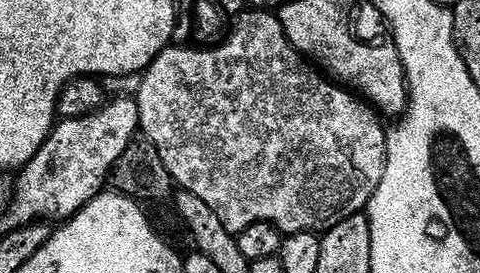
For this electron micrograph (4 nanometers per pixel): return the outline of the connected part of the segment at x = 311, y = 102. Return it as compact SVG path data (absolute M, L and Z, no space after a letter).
M276 20L265 21L262 23L262 25L260 25L260 23L257 21L245 21L241 26L238 27L237 30L234 31L233 34L230 35L229 38L226 39L225 42L222 43L221 46L218 47L218 49L205 49L209 47L177 47L181 49L173 48L174 47L166 47L166 49L163 50L163 52L153 60L152 65L150 65L149 68L145 70L143 76L140 78L140 81L142 80L141 90L139 90L138 93L135 93L135 100L137 102L137 106L139 107L139 115L141 116L140 132L142 134L146 133L146 135L149 136L148 144L161 154L163 163L167 167L167 171L171 174L171 176L173 176L174 182L176 182L176 184L180 186L184 192L193 193L199 199L203 199L203 203L207 203L207 207L211 207L219 215L219 219L225 226L227 226L230 233L234 235L241 233L247 227L254 225L254 223L257 221L268 221L270 224L276 225L277 228L281 230L282 234L285 235L299 233L305 230L313 231L317 229L316 225L319 224L320 221L327 220L328 217L332 215L332 213L338 212L337 214L340 214L342 212L340 209L343 208L344 205L348 203L348 201L354 201L354 203L357 204L357 207L365 207L368 204L369 198L379 187L380 180L385 177L384 167L387 129L384 129L384 127L381 126L379 122L377 122L378 114L374 112L374 110L370 108L368 104L362 103L356 96L354 96L352 92L346 91L340 84L326 79L320 72L314 71L312 68L310 68L310 66L307 64L306 58L302 57L301 54L298 53L297 50L294 49L288 41L286 41L285 34L281 32L281 26Z

